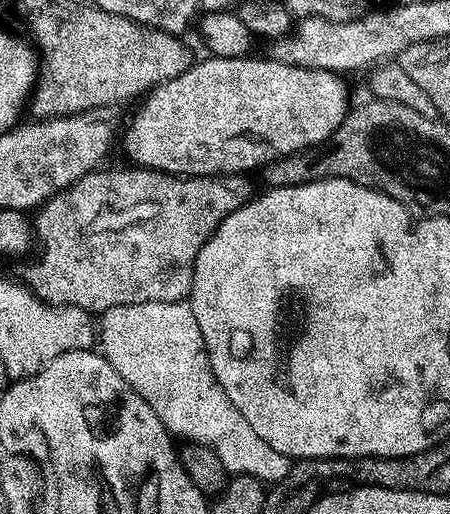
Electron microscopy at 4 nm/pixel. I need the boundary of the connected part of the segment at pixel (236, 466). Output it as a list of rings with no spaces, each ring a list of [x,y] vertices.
[[[146,302],[108,308],[98,320],[98,348],[108,359],[110,366],[114,366],[120,377],[150,406],[150,410],[158,414],[173,437],[181,436],[181,441],[213,448],[222,466],[230,474],[252,476],[268,486],[286,478],[290,467],[289,457],[278,454],[278,450],[266,446],[266,442],[258,438],[258,433],[250,427],[250,422],[246,422],[246,418],[238,414],[238,406],[234,406],[234,402],[226,398],[226,390],[222,390],[222,386],[216,381],[191,303]]]

